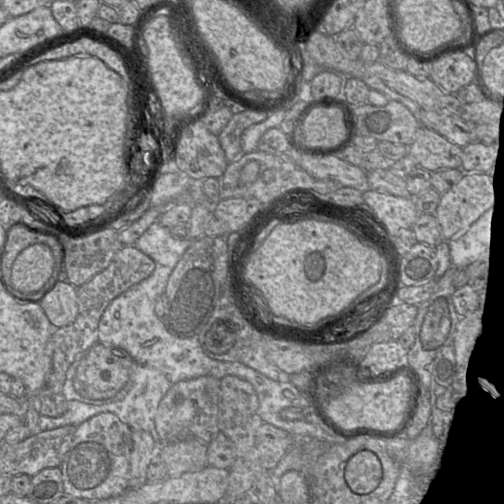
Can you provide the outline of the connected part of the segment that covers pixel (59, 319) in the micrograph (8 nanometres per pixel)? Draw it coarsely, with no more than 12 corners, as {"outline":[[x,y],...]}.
{"outline":[[57,281],[40,300],[55,328],[78,315],[76,287]]}

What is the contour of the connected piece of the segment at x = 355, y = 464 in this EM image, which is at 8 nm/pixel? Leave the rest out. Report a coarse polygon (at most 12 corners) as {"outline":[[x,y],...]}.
{"outline":[[371,451],[348,459],[344,478],[353,493],[367,495],[381,482]]}

